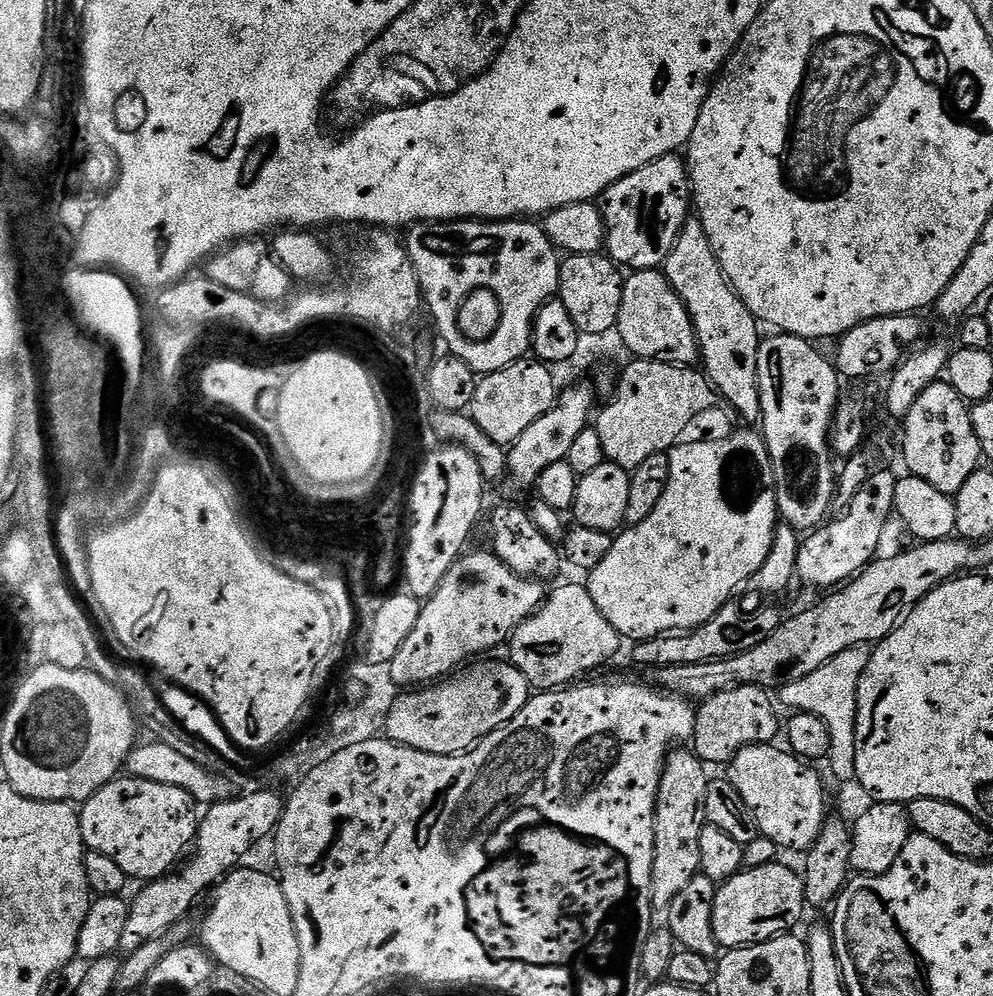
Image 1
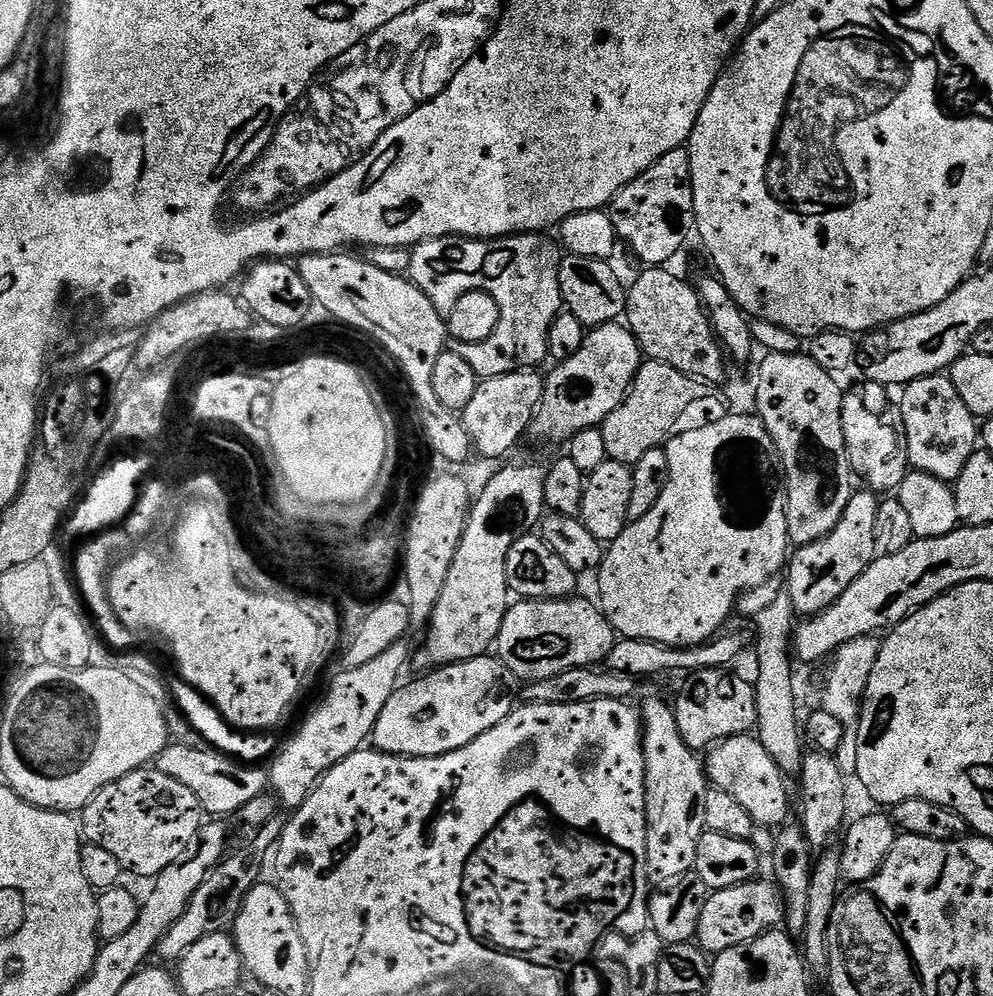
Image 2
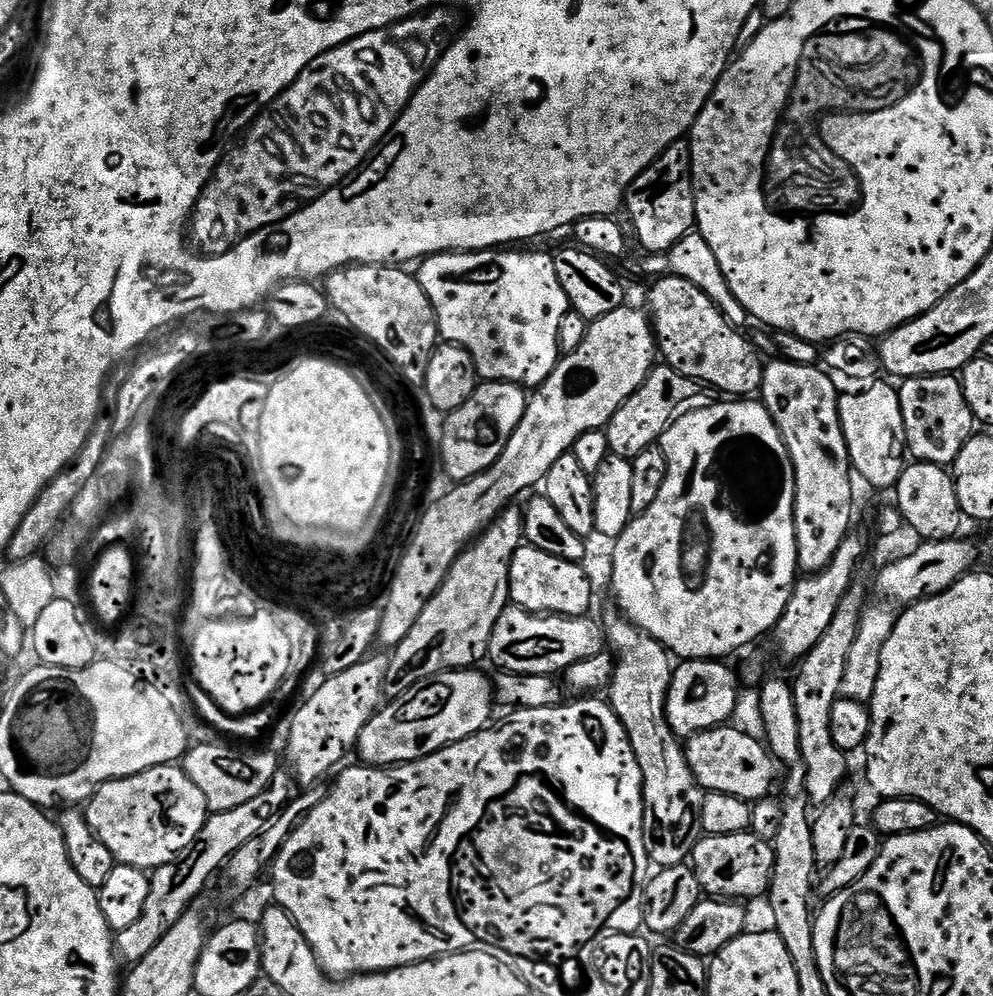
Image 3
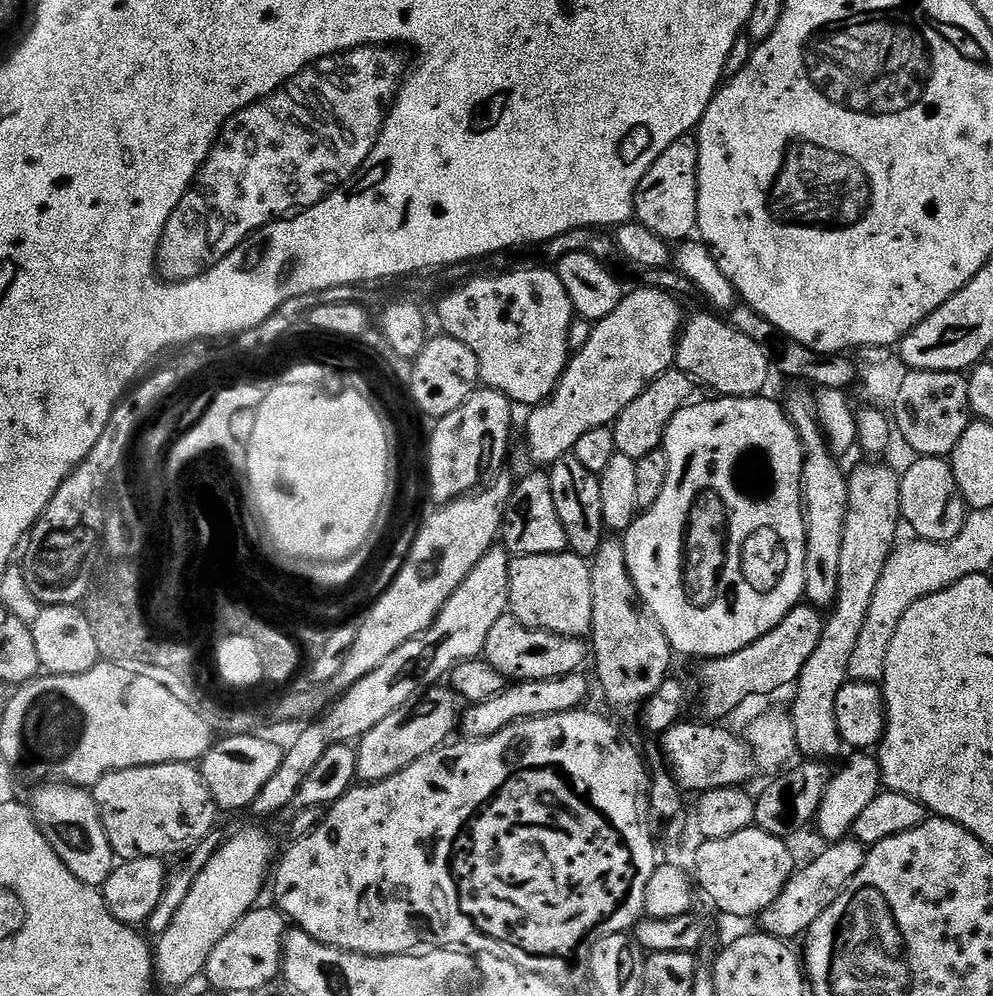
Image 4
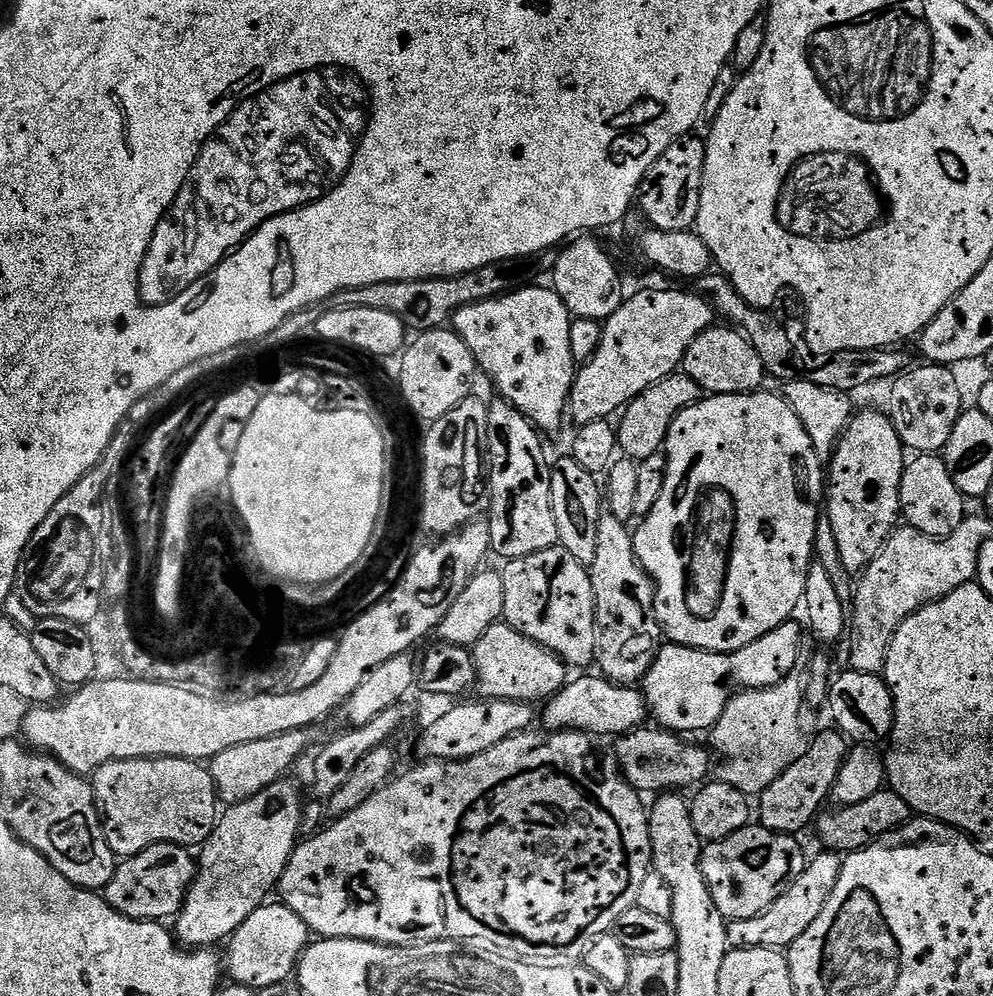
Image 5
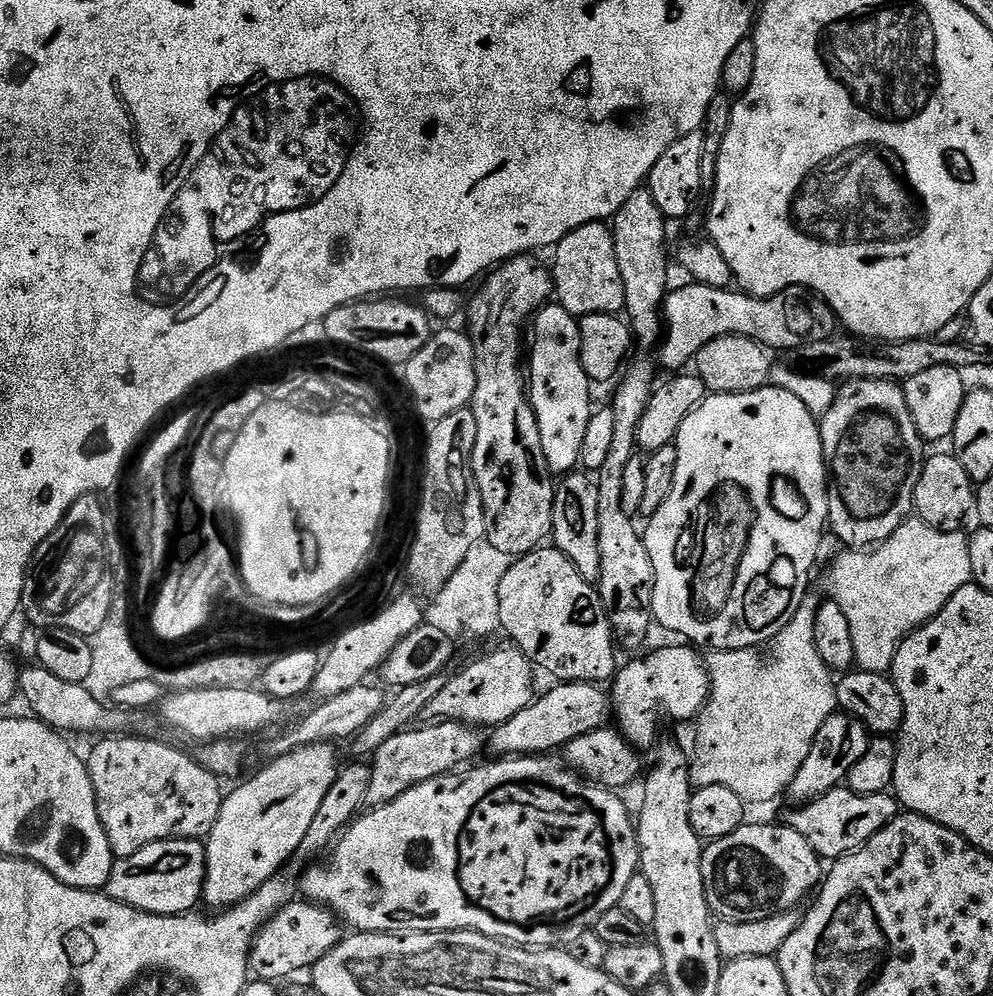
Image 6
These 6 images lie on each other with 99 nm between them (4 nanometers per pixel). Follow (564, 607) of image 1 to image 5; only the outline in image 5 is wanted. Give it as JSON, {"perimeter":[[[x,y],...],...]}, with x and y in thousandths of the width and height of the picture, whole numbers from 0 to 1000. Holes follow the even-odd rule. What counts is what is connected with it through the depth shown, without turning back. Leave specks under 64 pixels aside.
{"perimeter":[[[502,624],[485,637],[485,641],[474,652],[475,662],[479,664],[479,686],[483,691],[482,698],[489,703],[526,703],[529,705],[551,704],[552,700],[560,698],[568,690],[573,682],[574,675],[567,663],[557,657],[552,651],[548,651],[542,645],[535,643],[533,639],[527,639],[522,633],[518,633],[511,624]]]}

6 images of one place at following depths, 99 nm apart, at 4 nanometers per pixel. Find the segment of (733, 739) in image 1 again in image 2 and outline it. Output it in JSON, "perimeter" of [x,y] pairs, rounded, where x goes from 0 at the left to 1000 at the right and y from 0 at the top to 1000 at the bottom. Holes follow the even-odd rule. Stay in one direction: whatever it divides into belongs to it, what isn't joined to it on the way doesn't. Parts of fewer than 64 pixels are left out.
{"perimeter":[[[712,671],[696,676],[692,683],[693,688],[686,693],[685,700],[679,703],[679,714],[683,733],[687,733],[687,741],[698,755],[708,756],[729,743],[756,736],[760,732],[763,709],[756,682],[748,683],[740,679],[737,673]]]}

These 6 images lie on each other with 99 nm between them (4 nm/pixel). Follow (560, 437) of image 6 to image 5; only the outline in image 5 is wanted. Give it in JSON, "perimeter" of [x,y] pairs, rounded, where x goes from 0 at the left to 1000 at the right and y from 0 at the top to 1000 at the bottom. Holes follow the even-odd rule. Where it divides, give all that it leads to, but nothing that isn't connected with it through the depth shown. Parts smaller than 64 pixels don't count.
{"perimeter":[[[523,289],[461,310],[453,325],[477,355],[486,377],[488,373],[499,385],[504,393],[501,395],[532,419],[545,435],[560,434],[568,418],[570,422],[570,407],[576,401],[576,386],[582,372],[582,363],[574,351],[574,327],[578,318],[559,289]]]}

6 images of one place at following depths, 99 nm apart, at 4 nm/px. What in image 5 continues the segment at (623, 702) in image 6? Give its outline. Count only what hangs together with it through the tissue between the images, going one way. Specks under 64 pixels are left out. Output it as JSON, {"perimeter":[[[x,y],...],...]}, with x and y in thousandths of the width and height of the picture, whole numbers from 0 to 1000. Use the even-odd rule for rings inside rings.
{"perimeter":[[[795,624],[792,627],[785,627],[777,635],[773,635],[770,639],[764,639],[759,645],[755,645],[755,649],[750,651],[744,651],[741,655],[712,655],[706,651],[696,651],[695,649],[687,649],[686,647],[679,647],[676,645],[670,646],[662,655],[659,665],[655,669],[655,673],[649,678],[647,684],[647,694],[649,696],[649,703],[653,707],[653,714],[656,722],[660,724],[664,730],[682,737],[693,737],[689,735],[709,735],[720,731],[723,721],[727,721],[727,717],[731,713],[731,709],[737,704],[737,700],[746,693],[752,693],[755,691],[777,691],[780,687],[787,687],[792,682],[795,682],[799,678],[798,675],[802,671],[802,666],[806,663],[806,631],[802,628],[802,624]]]}

